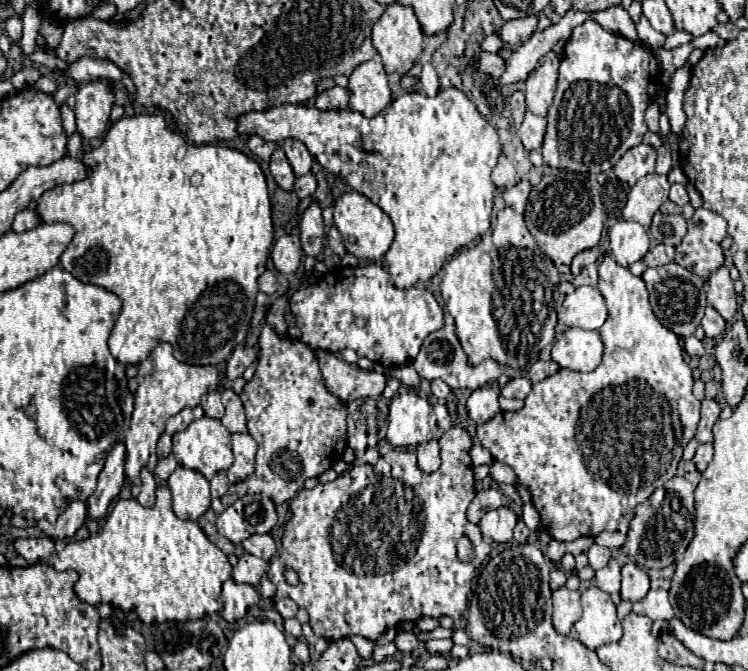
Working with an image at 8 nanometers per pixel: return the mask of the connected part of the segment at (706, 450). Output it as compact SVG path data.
M711 443L699 445L699 449L697 449L695 457L693 457L693 463L697 465L697 469L699 469L699 471L705 471L707 465L711 463L711 459L713 459L713 445L711 445Z

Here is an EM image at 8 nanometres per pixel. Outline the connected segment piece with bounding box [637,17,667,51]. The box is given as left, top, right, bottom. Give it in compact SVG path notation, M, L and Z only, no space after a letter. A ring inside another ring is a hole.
M641 17L639 25L637 25L637 35L639 35L637 41L639 41L643 47L649 47L649 51L657 51L659 47L663 47L663 43L665 43L665 39L667 39L667 37L661 35L659 31L655 31L645 17Z

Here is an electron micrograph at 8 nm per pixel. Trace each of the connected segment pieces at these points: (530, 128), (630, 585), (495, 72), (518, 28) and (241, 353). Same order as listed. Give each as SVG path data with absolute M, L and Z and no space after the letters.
M531 111L525 113L525 119L523 119L523 123L519 125L517 135L521 137L523 147L525 147L527 151L541 149L543 137L545 137L545 125L547 125L547 119L545 119L545 117L537 117L537 115L533 115Z
M633 561L621 567L621 599L623 601L641 601L649 591L649 577Z
M479 53L479 57L473 61L473 65L477 67L479 73L483 75L491 75L491 77L499 77L505 71L505 61L497 55L497 53Z
M531 15L531 17L523 17L523 19L513 19L513 21L507 21L501 31L499 31L499 37L503 43L507 45L519 45L519 41L527 41L531 37L531 33L535 31L535 25L537 25L537 17Z
M247 345L237 347L237 349L231 353L229 361L227 361L227 369L225 369L227 379L229 379L229 381L235 381L237 377L241 377L243 371L245 371L253 361L255 361L255 351L253 351L253 347L247 347Z

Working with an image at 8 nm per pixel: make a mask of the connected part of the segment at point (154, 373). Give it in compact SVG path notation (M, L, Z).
M159 343L139 367L141 371L137 373L139 387L135 391L135 411L131 419L131 429L125 435L125 447L127 447L125 477L133 485L141 485L139 471L147 465L151 449L155 449L157 439L165 431L165 421L185 407L191 407L191 409L197 407L201 395L217 389L215 367L193 367L193 365L179 363L171 353L169 343Z

